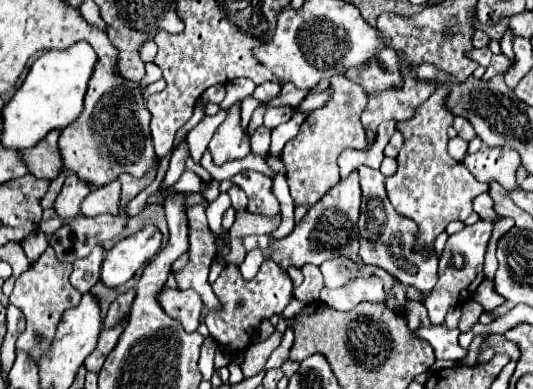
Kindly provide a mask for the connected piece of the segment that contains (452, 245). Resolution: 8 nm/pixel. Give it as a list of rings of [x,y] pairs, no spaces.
[[[479,220],[471,226],[465,226],[461,232],[451,234],[445,250],[441,254],[441,262],[439,262],[439,282],[435,284],[435,290],[427,296],[423,296],[421,292],[417,292],[415,288],[405,286],[405,300],[409,302],[421,302],[427,310],[429,310],[429,318],[433,324],[441,324],[447,310],[451,306],[457,306],[457,302],[465,302],[467,298],[471,298],[475,294],[475,288],[483,282],[483,260],[485,260],[485,250],[487,250],[487,242],[491,238],[491,230],[493,224],[489,220]]]

